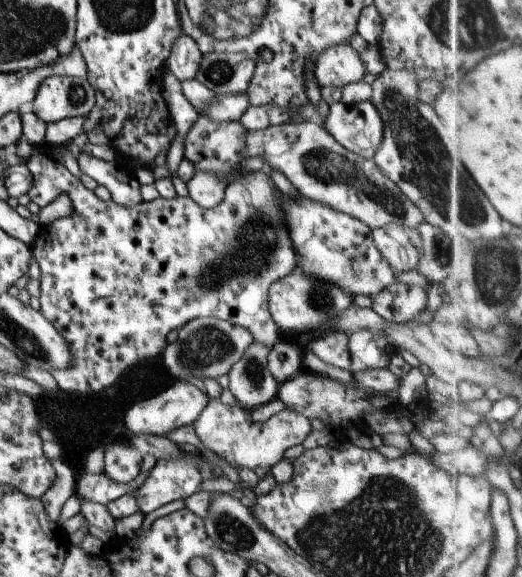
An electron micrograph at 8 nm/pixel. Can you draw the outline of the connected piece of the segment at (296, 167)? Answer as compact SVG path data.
M302 120L301 123L283 123L247 131L245 144L249 159L263 156L265 164L285 174L301 196L359 218L371 230L400 224L417 231L419 224L426 223L421 209L377 168L374 159L367 160L343 148L319 121Z

